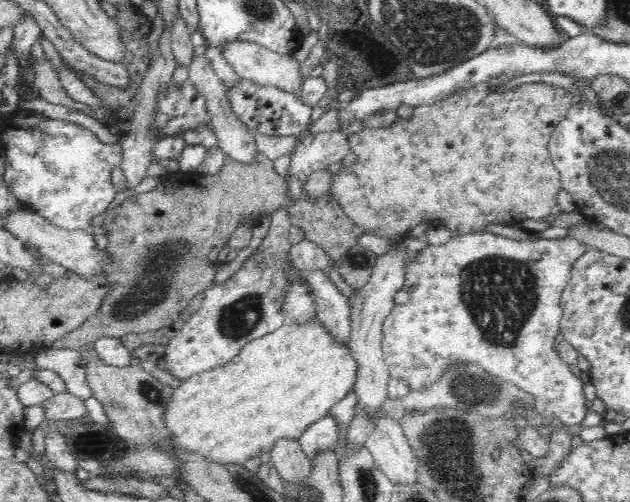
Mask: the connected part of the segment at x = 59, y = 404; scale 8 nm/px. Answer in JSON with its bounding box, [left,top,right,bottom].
[41,392,89,421]

